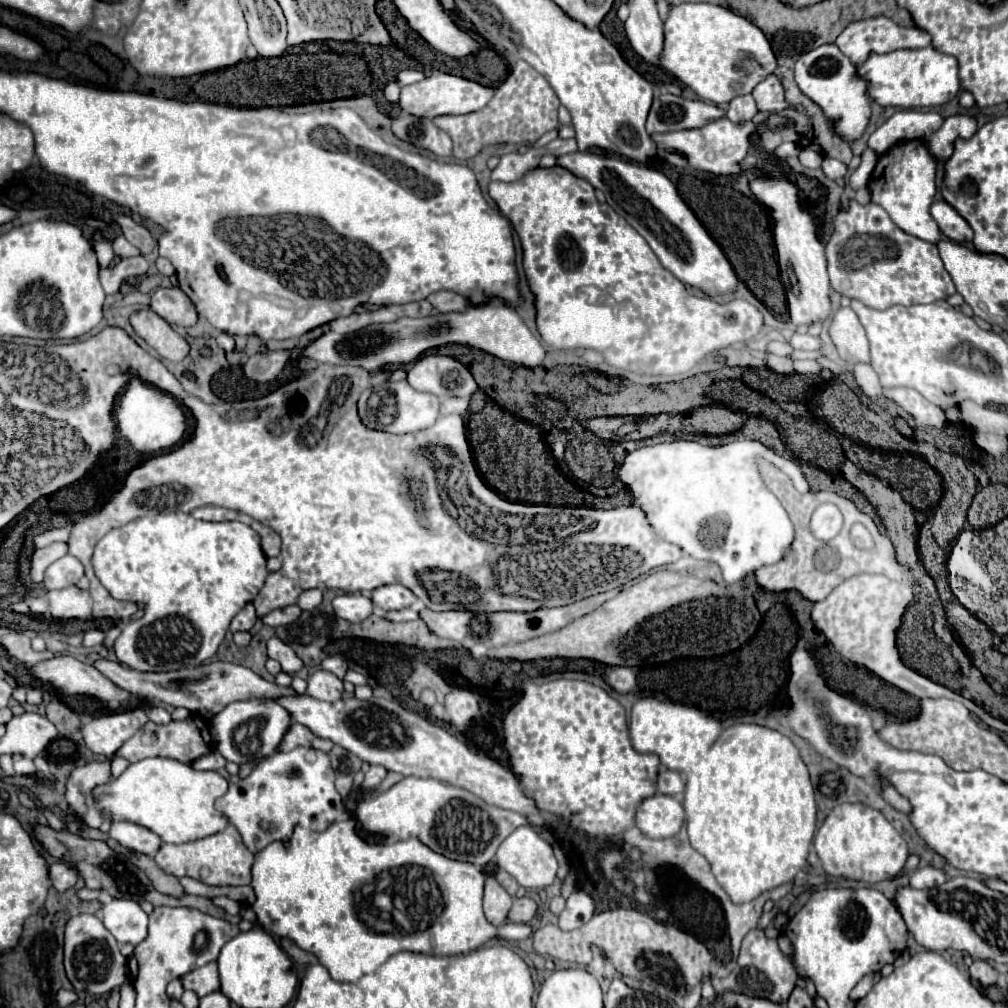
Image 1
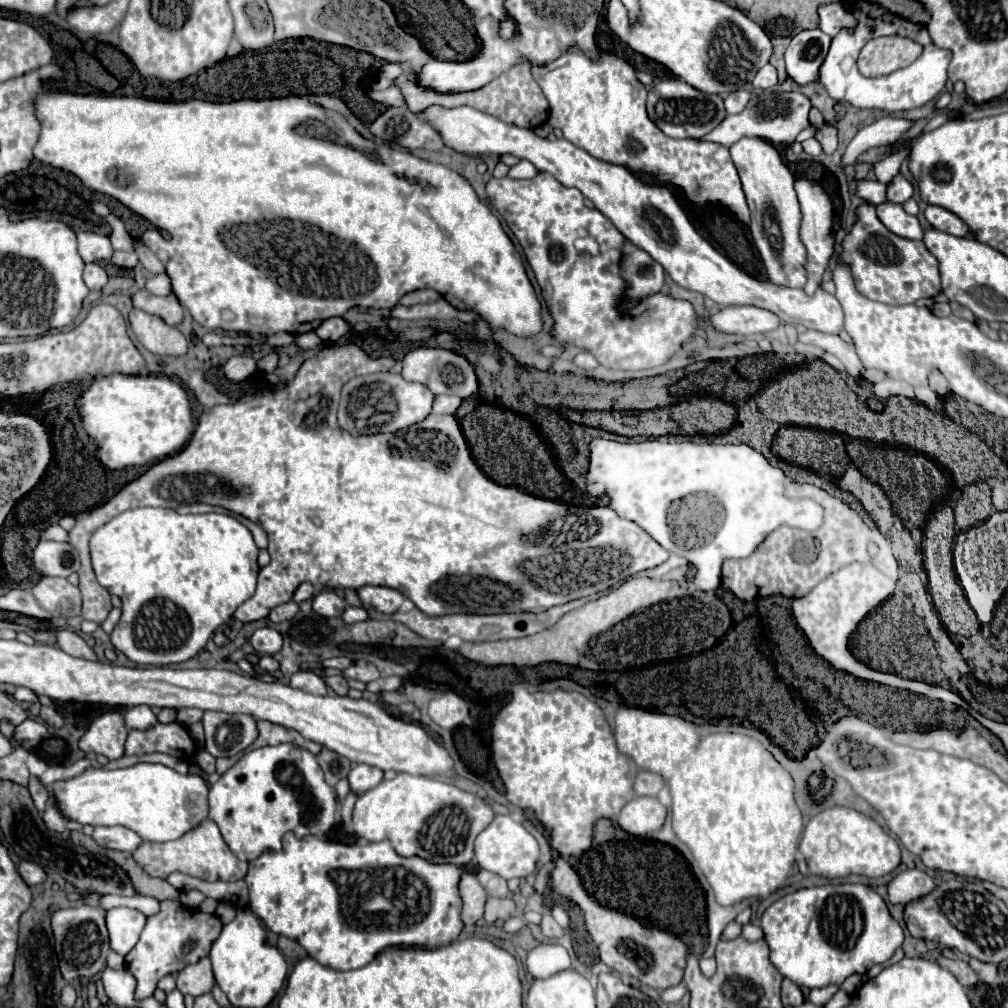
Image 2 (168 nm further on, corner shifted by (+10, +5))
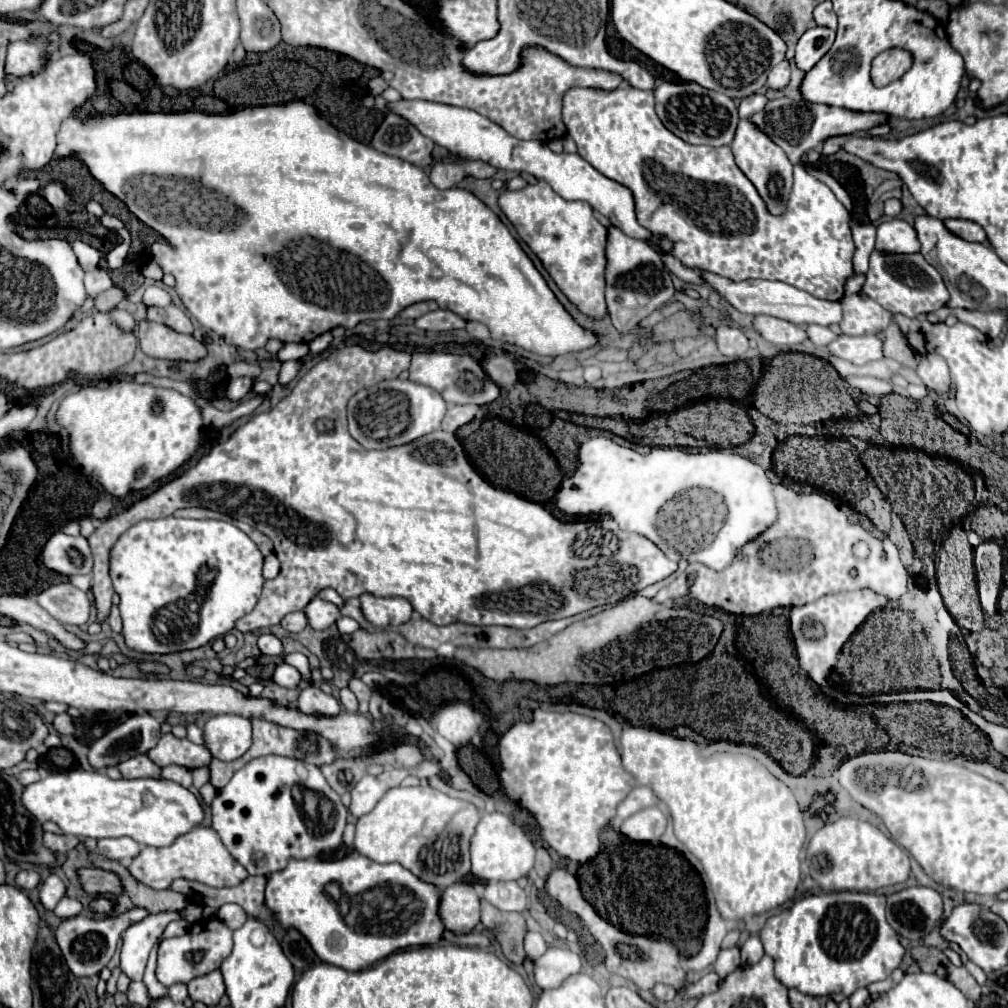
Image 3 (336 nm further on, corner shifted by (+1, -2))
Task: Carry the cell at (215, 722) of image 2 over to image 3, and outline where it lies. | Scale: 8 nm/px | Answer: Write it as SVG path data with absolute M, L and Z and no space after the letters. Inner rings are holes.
M216 715L204 725L206 749L220 761L236 761L252 745L252 723L238 715Z

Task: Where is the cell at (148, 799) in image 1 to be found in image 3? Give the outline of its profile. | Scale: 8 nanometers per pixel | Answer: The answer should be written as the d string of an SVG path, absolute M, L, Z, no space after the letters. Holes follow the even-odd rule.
M60 771L32 783L22 793L22 803L40 821L54 821L66 835L76 837L132 837L140 845L168 847L180 835L204 821L198 795L170 779L110 779L98 771Z

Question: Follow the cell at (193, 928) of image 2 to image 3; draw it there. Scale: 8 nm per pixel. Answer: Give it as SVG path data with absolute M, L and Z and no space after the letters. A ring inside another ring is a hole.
M220 919L200 921L198 925L192 925L192 933L162 941L162 947L158 949L156 977L164 987L170 987L174 983L188 983L198 975L206 975L218 969L222 959L226 959L230 951L232 951L232 931Z

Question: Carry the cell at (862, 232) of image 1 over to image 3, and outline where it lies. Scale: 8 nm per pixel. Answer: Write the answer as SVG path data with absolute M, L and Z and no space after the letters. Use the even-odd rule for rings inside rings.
M878 249L870 255L870 269L862 291L874 299L878 305L892 313L902 313L906 317L918 317L922 313L932 313L948 303L948 289L940 273L922 257L922 253L880 253Z

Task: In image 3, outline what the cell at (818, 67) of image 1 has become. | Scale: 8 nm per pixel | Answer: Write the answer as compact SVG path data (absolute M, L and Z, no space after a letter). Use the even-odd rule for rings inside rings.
M812 27L810 31L806 31L796 45L796 67L808 73L830 51L834 37L834 31L830 31L828 27Z

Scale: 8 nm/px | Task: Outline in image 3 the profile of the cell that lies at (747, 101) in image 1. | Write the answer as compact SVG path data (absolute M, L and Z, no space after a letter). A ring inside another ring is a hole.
M750 95L740 103L740 119L750 119L750 115L762 111L762 107L766 105L766 97L764 95Z

